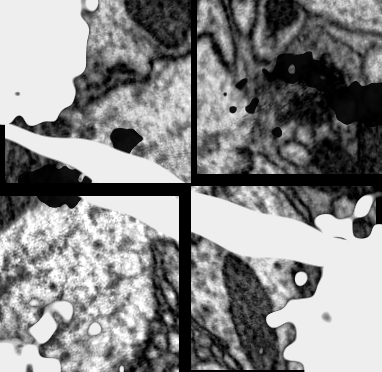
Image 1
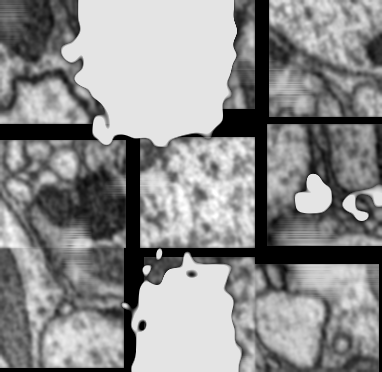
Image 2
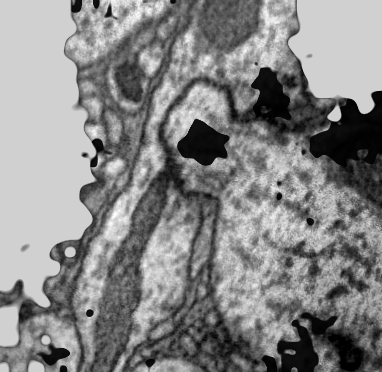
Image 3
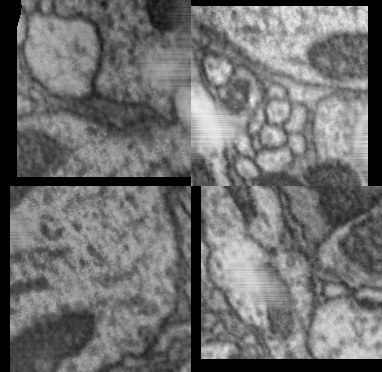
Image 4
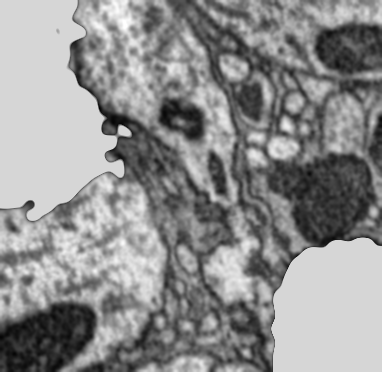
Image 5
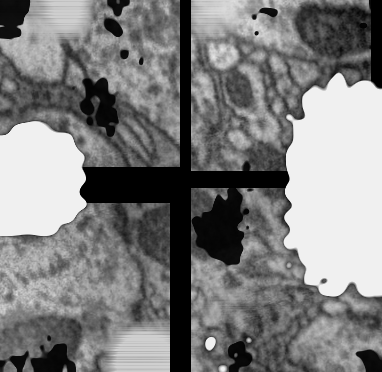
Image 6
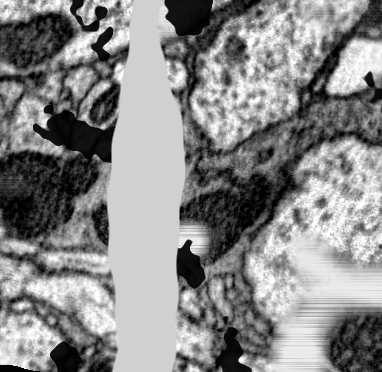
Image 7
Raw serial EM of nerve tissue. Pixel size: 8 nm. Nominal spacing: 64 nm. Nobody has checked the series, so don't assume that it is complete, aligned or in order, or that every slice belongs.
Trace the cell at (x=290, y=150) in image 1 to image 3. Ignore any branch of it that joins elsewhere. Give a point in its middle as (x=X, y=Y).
(x=113, y=168)

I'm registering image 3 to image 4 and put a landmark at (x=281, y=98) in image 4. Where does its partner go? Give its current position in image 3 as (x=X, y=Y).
(x=85, y=92)

